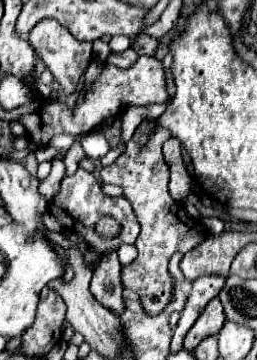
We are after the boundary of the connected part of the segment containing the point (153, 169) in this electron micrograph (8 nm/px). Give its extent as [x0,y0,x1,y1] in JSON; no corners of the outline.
[100,122,204,314]

